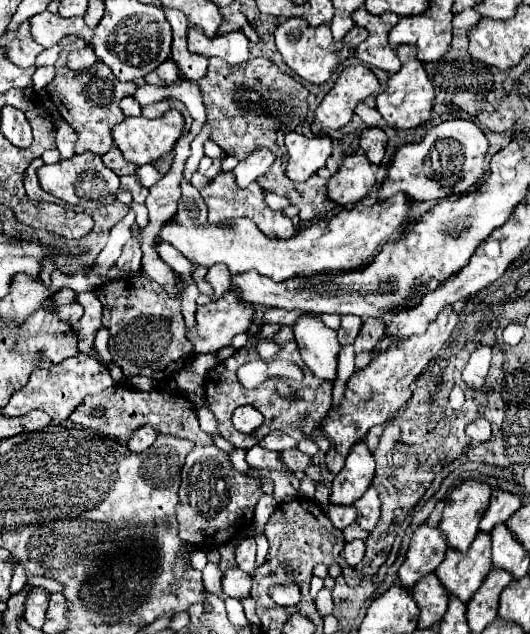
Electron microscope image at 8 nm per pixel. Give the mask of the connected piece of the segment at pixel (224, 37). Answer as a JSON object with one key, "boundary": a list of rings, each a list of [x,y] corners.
{"boundary":[[[191,26],[187,32],[189,50],[201,56],[217,56],[227,64],[241,64],[249,58],[249,40],[243,32],[219,34],[215,38],[207,38],[199,26]]]}

